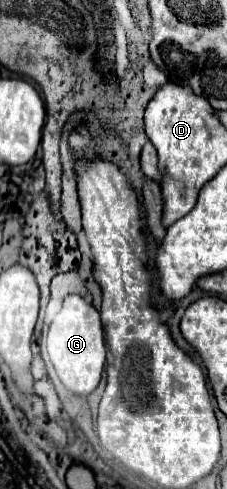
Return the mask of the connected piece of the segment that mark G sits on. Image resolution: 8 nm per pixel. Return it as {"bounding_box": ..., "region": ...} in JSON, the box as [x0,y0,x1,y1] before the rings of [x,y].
{"bounding_box":[48,295,106,395],"region":[[[68,295],[64,299],[62,311],[50,323],[48,355],[50,361],[54,363],[60,381],[70,391],[78,395],[86,395],[96,389],[106,361],[106,347],[104,347],[104,331],[102,331],[100,315],[92,303],[84,301],[80,295]]]}

